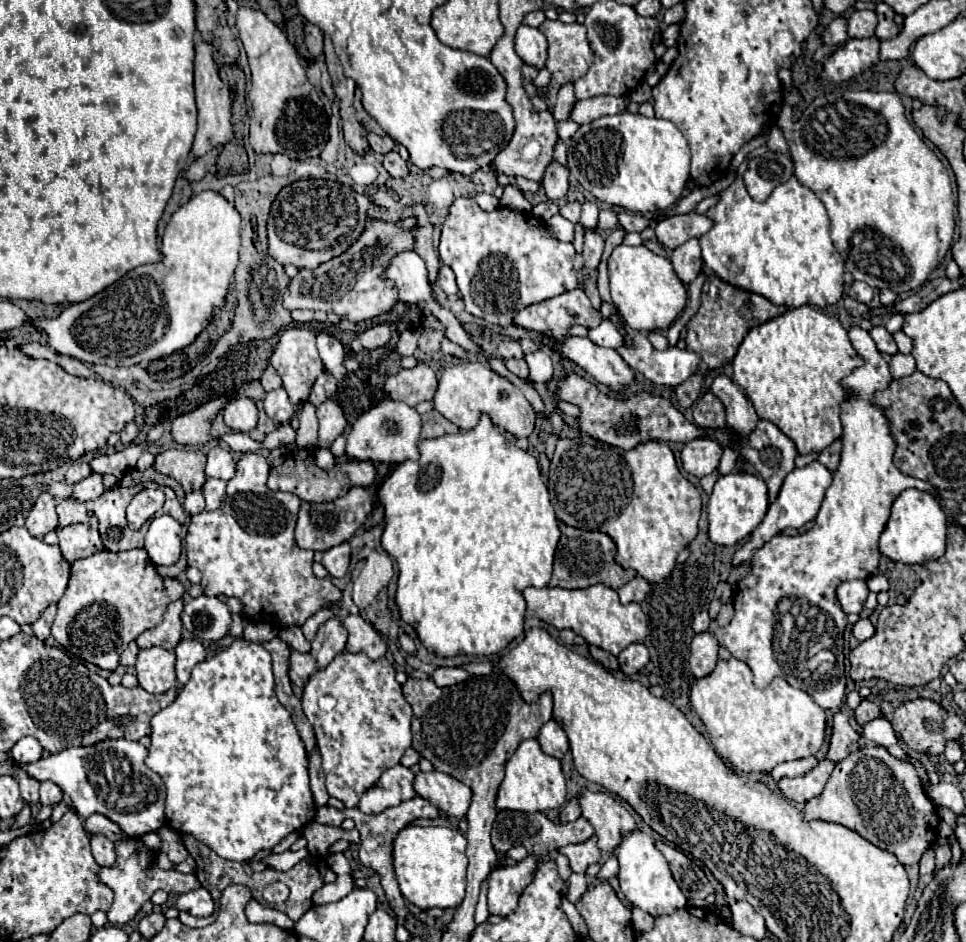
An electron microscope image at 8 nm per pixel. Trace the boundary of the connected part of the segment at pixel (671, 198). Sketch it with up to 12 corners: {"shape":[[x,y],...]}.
{"shape":[[673,122],[579,126],[567,168],[597,200],[657,216],[689,180]]}

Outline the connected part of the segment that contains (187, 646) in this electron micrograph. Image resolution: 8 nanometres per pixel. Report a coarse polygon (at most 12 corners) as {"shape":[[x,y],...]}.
{"shape":[[197,638],[181,640],[177,654],[177,680],[185,684],[193,666],[205,660]]}

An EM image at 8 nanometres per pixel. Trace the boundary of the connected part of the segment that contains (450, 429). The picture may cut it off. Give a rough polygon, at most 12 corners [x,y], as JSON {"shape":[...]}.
{"shape":[[437,410],[421,416],[421,438],[457,434],[459,428]]}

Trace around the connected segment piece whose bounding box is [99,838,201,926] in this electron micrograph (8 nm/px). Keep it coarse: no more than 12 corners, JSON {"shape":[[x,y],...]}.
{"shape":[[141,840],[117,846],[99,882],[115,894],[109,922],[123,926],[159,888],[197,890],[195,874],[161,870]]}

